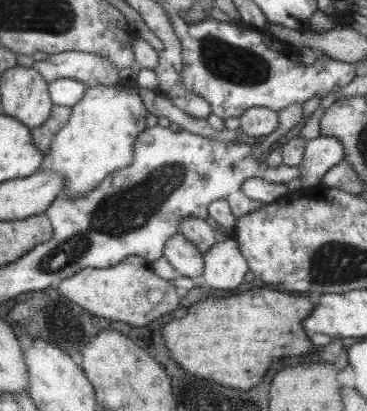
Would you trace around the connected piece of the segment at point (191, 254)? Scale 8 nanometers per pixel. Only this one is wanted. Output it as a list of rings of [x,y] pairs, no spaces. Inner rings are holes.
[[[180,232],[167,238],[163,245],[162,255],[168,260],[170,266],[180,275],[200,282],[203,272],[203,253]]]

